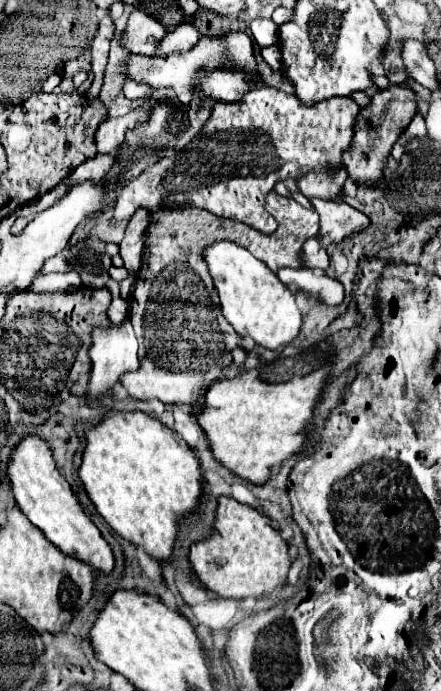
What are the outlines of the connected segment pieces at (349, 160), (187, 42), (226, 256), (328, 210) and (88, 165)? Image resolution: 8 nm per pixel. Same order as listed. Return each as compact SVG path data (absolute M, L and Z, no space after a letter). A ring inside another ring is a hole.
M389 85L371 95L371 103L357 115L357 127L353 129L353 147L343 155L343 165L351 179L361 183L375 183L383 177L385 157L391 153L397 137L407 129L415 115L415 93L407 85Z
M179 25L173 33L167 35L165 41L161 41L161 47L157 47L157 51L153 53L153 57L165 57L171 55L171 51L175 49L189 49L199 41L199 33L193 25Z
M219 241L215 245L209 245L203 251L203 259L207 263L209 275L213 277L215 289L219 293L219 303L221 303L223 317L233 325L233 329L241 337L251 337L257 345L263 345L267 349L285 347L297 337L297 333L301 329L301 311L297 309L295 295L279 281L279 277L265 263L261 263L247 249L243 249L243 247L239 247L237 243L231 243L231 241Z
M309 199L309 201L321 217L321 233L329 233L333 243L339 243L343 241L343 237L369 227L369 217L365 217L361 211L349 207L343 201L339 203L325 199Z
M97 155L95 159L85 161L83 165L79 165L77 171L73 171L69 177L63 179L63 183L67 187L73 187L77 183L85 183L85 181L93 181L95 183L95 181L103 179L103 175L111 169L113 161L115 161L113 155Z

